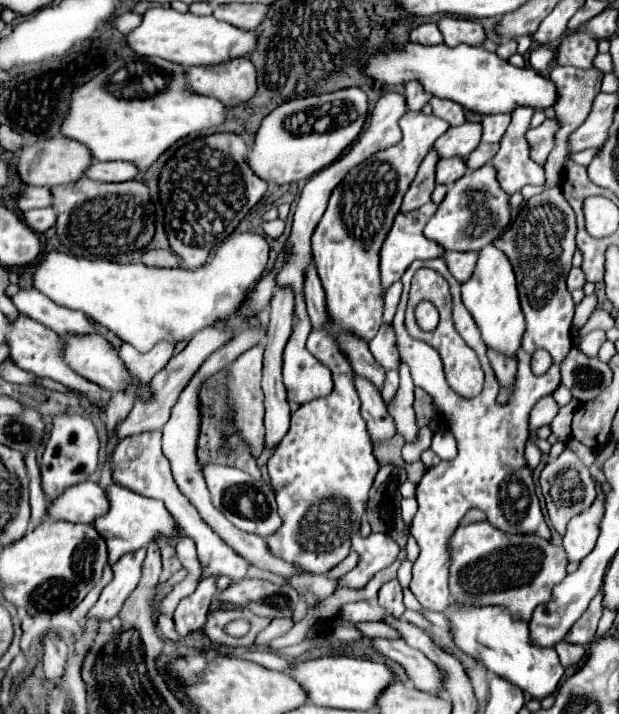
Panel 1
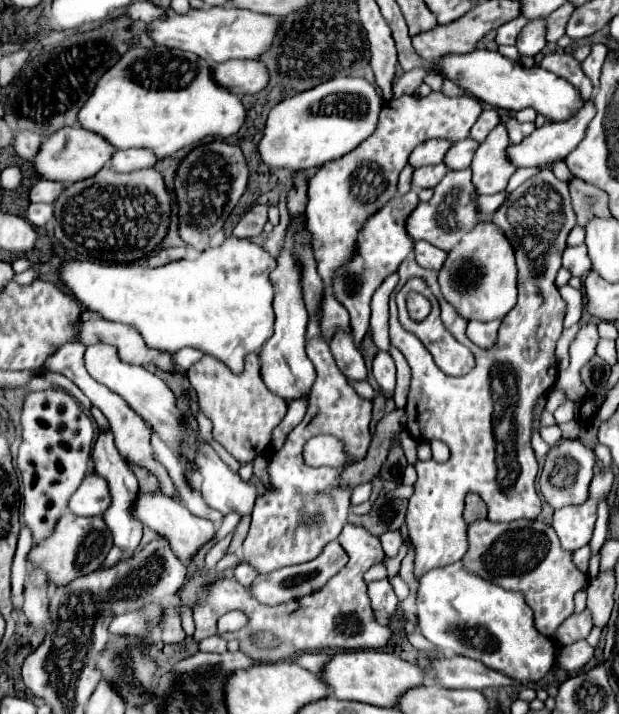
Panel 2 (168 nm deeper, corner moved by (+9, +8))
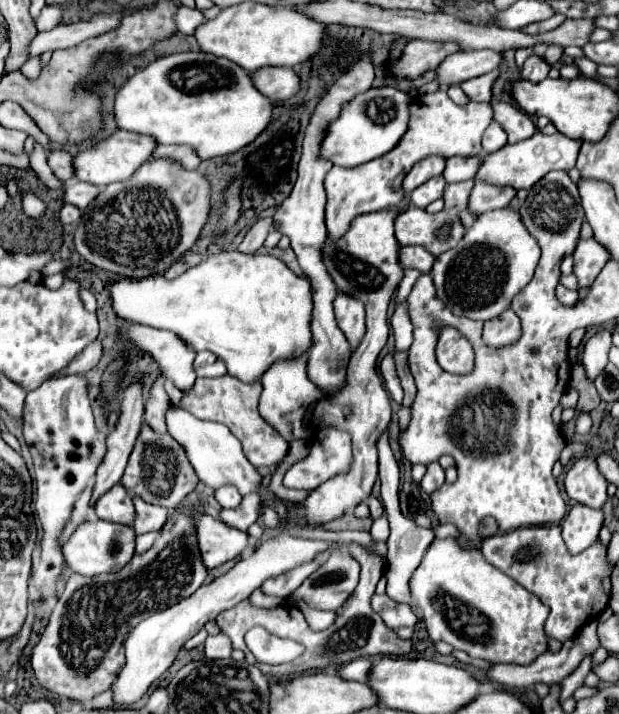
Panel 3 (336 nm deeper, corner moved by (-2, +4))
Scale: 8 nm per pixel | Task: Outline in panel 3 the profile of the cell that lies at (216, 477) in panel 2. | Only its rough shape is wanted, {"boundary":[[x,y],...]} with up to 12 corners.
{"boundary":[[221,487],[215,497],[225,509],[241,503],[235,487]]}

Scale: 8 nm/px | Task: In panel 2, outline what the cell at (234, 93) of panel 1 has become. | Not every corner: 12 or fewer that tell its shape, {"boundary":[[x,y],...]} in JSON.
{"boundary":[[258,61],[214,63],[214,81],[234,95],[258,93],[268,71]]}

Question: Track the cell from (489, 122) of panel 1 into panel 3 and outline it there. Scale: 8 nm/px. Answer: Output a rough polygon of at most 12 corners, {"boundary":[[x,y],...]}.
{"boundary":[[499,123],[483,133],[485,153],[493,153],[507,143],[507,133]]}

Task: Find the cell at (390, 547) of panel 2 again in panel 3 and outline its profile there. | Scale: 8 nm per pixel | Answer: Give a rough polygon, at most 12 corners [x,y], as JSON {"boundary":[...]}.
{"boundary":[[385,514],[374,520],[370,534],[386,541],[390,530]]}

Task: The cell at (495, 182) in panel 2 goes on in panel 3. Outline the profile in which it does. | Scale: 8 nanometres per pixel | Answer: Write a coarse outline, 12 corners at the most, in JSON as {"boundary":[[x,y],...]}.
{"boundary":[[475,183],[469,211],[507,207],[515,197],[511,187],[487,187]]}

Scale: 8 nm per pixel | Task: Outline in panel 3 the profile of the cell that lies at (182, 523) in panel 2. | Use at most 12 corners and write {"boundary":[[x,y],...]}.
{"boundary":[[211,515],[199,517],[197,537],[209,569],[251,549],[245,531]]}

